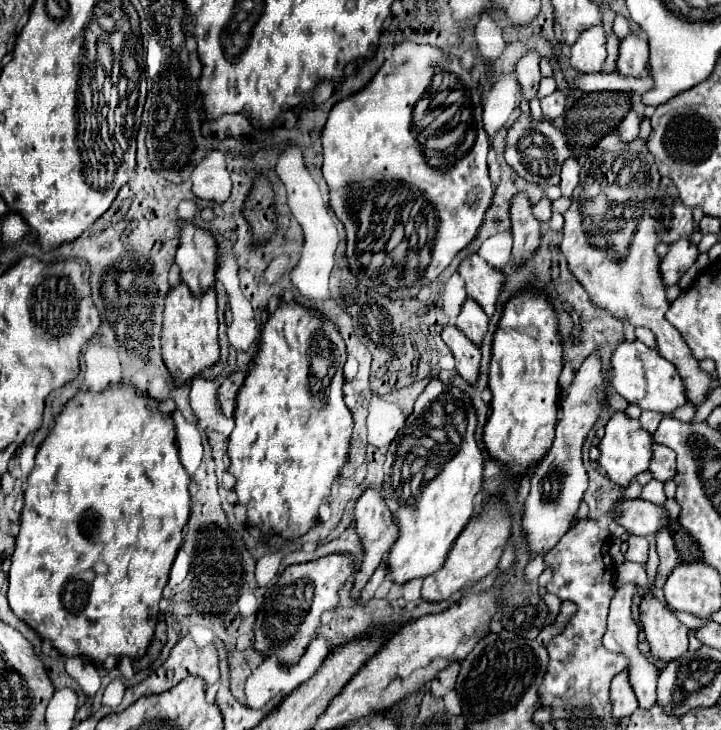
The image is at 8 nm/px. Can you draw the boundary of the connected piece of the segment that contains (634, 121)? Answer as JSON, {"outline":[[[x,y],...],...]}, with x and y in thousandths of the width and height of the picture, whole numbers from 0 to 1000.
{"outline":[[[875,151],[875,153],[867,159],[867,164],[859,170],[856,184],[859,184],[859,189],[861,189],[864,195],[875,195],[875,192],[883,189],[883,184],[886,184],[886,159],[883,159],[878,151]]]}

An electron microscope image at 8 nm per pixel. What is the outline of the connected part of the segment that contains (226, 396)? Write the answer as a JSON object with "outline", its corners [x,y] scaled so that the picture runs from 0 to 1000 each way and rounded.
{"outline":[[[323,510],[318,518],[309,521],[301,542],[304,542],[304,553],[307,553],[307,562],[315,573],[323,573],[323,562],[326,562],[326,542],[331,537],[331,532],[337,529],[340,523],[340,515],[343,510]]]}

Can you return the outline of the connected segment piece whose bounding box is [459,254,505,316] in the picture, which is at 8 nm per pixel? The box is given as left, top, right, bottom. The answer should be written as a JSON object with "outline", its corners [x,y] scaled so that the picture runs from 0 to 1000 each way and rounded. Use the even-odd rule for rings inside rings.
{"outline":[[[653,348],[639,359],[637,375],[648,386],[648,405],[659,411],[673,425],[675,433],[684,433],[687,416],[692,408],[692,397],[700,386],[698,373],[675,362],[662,348]]]}

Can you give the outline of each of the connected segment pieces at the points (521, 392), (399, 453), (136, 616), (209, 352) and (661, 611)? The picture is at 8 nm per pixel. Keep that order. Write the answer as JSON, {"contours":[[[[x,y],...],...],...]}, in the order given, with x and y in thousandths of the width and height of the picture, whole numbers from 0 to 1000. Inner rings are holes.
{"contours":[[[[725,400],[717,403],[712,411],[706,411],[684,466],[684,490],[678,507],[678,532],[684,545],[681,545],[681,570],[670,586],[670,608],[678,625],[689,633],[698,633],[712,652],[731,649],[756,627],[759,614],[764,614],[775,562],[773,521],[781,507],[778,485],[781,474],[773,458],[773,427],[756,408],[756,403]]],[[[601,518],[578,545],[562,584],[542,605],[534,630],[528,679],[540,690],[537,696],[542,696],[545,712],[553,721],[553,737],[548,740],[537,762],[537,781],[545,800],[559,800],[573,792],[589,792],[606,784],[617,773],[631,737],[648,721],[656,704],[656,685],[667,674],[670,663],[670,622],[659,605],[659,581],[662,570],[650,542],[631,529],[614,526]]],[[[151,529],[140,540],[110,537],[101,548],[96,548],[87,564],[76,575],[74,592],[57,608],[49,625],[49,641],[37,655],[35,671],[35,696],[29,704],[29,726],[21,740],[21,756],[15,762],[15,781],[12,781],[12,811],[10,822],[15,836],[37,852],[57,874],[68,877],[76,890],[87,899],[121,899],[126,907],[143,907],[148,899],[176,899],[182,904],[201,899],[215,855],[221,849],[221,822],[223,811],[234,795],[237,773],[245,762],[245,753],[254,742],[254,723],[262,710],[262,649],[254,644],[248,630],[248,619],[243,611],[243,581],[237,573],[226,573],[221,564],[209,564],[204,548],[190,542],[187,532],[171,529]]],[[[257,389],[240,395],[229,411],[226,427],[226,452],[223,452],[226,496],[240,518],[243,529],[265,523],[284,504],[293,504],[304,496],[304,468],[301,468],[301,408],[290,397],[279,408],[270,408]]],[[[903,808],[889,822],[889,852],[903,896],[914,907],[928,910],[953,893],[956,860],[947,858],[925,827],[914,825]]]]}

